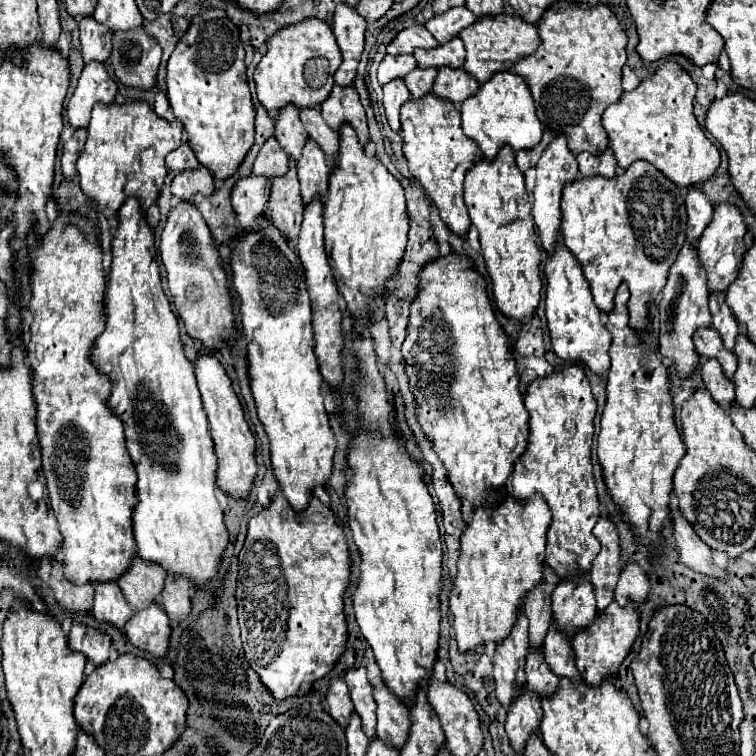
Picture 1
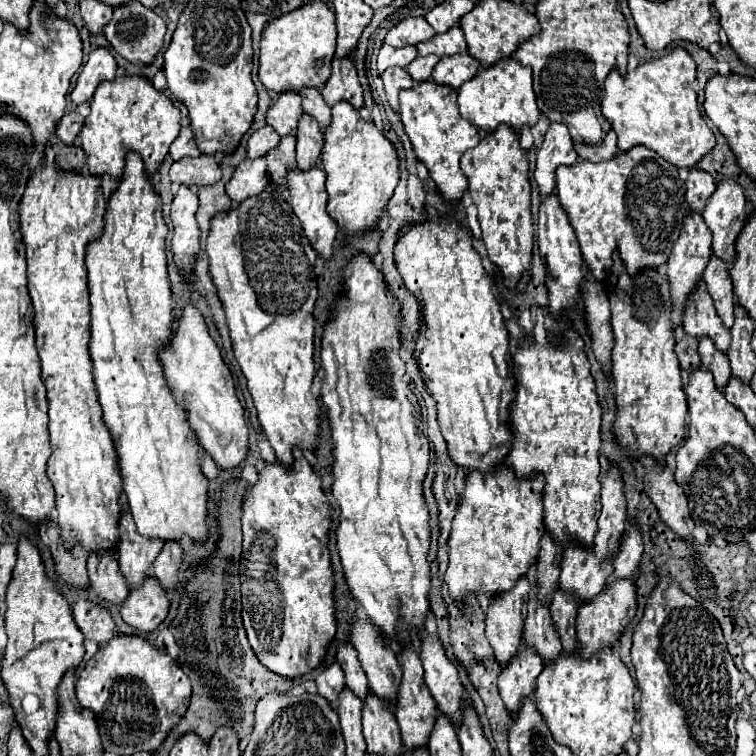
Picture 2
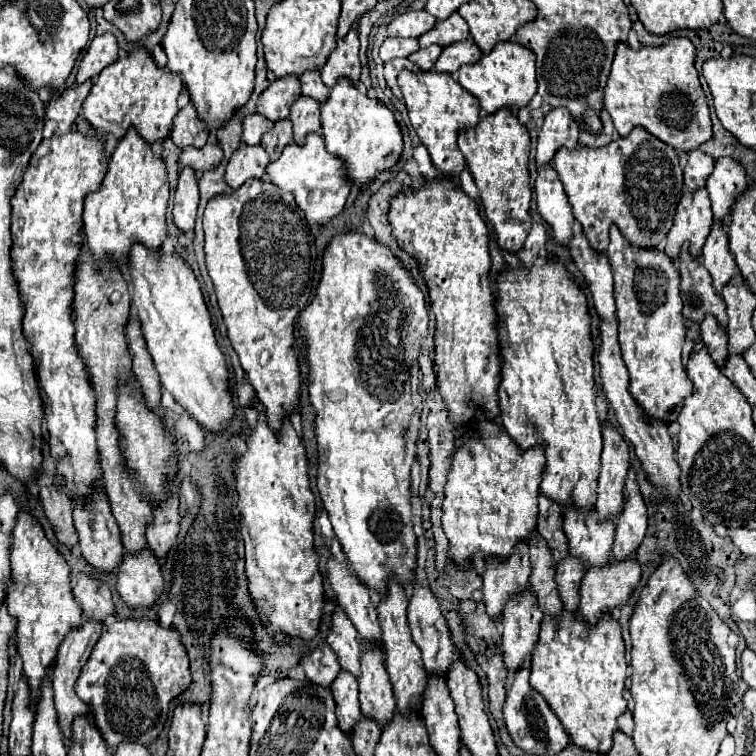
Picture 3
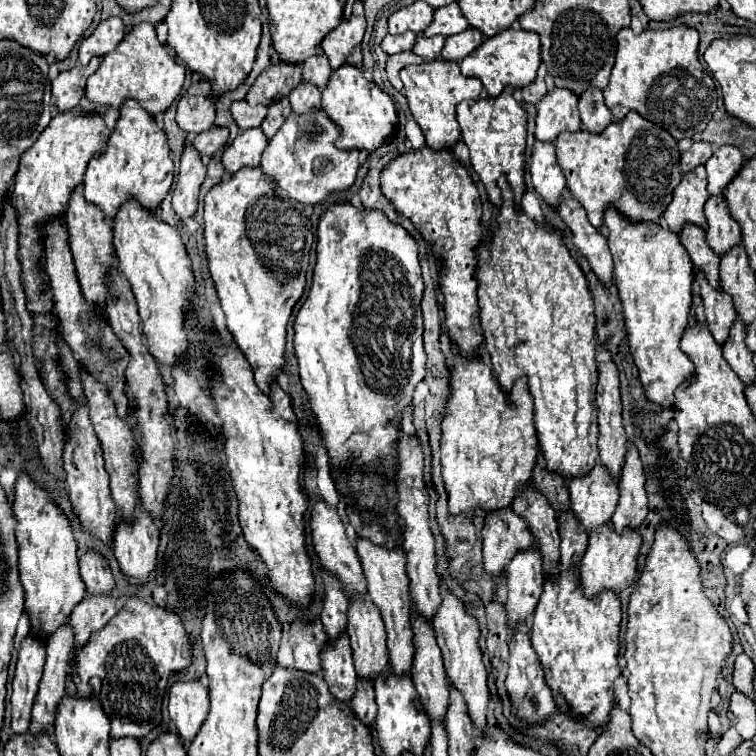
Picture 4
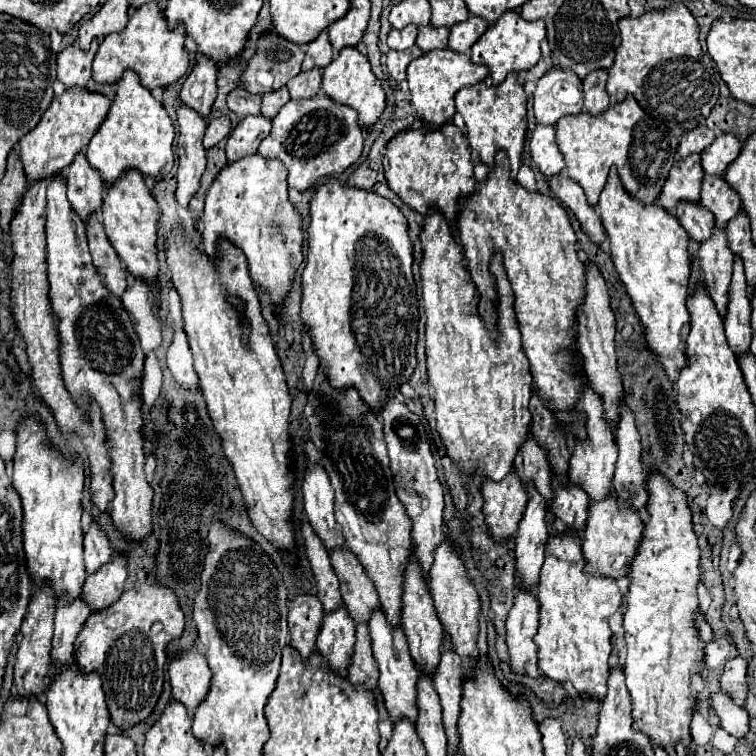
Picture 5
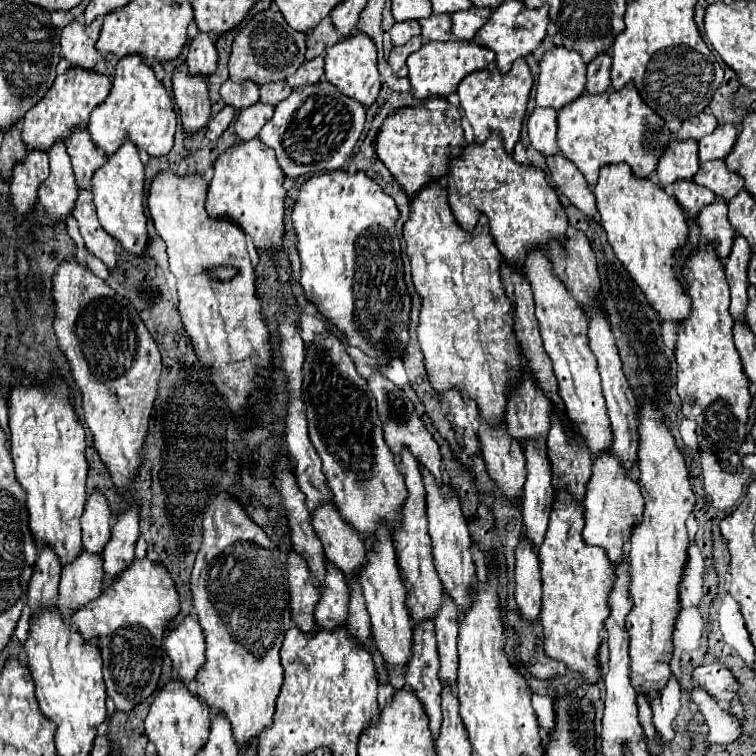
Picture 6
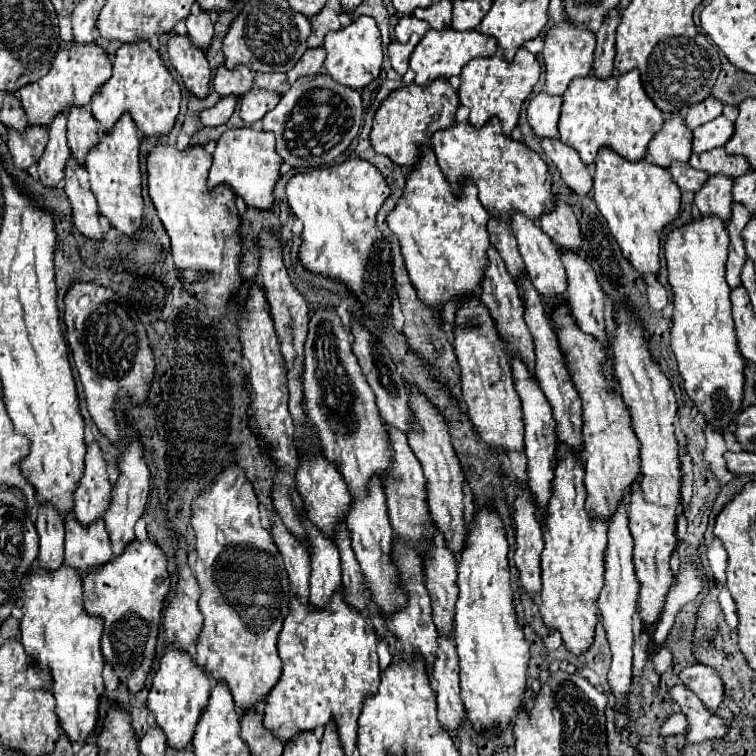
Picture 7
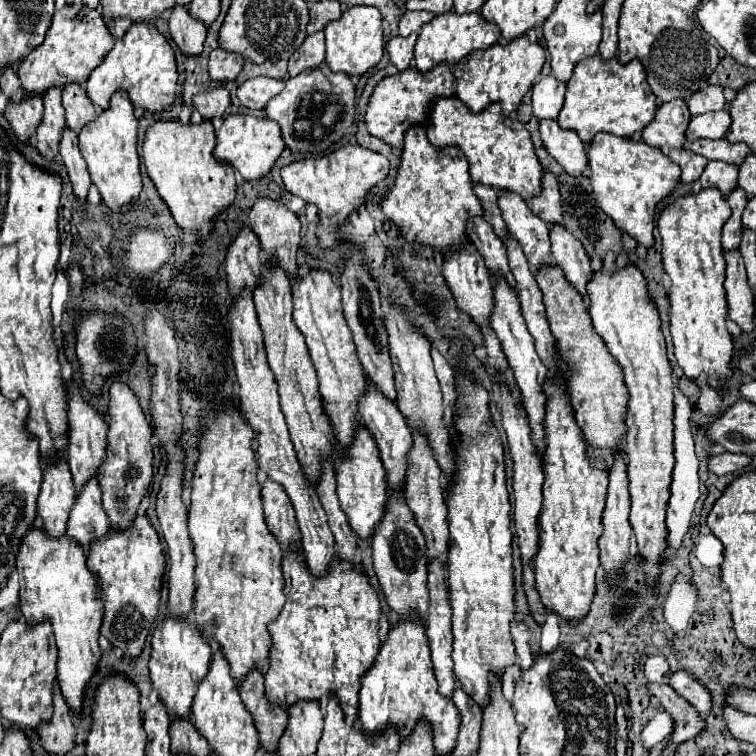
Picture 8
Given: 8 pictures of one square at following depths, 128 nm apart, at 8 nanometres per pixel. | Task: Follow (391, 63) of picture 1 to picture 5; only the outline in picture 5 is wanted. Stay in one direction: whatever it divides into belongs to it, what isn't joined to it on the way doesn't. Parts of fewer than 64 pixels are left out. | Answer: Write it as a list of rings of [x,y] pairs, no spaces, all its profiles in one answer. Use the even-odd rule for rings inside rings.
[[[414,24],[406,26],[404,30],[392,30],[388,34],[388,48],[390,50],[404,50],[404,48],[410,48],[414,46],[416,42],[416,34],[418,34],[418,28]]]

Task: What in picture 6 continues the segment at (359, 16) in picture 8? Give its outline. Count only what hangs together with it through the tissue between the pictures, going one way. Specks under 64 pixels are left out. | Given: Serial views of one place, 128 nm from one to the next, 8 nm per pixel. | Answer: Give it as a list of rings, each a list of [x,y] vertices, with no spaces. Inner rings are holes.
[[[356,34],[336,46],[326,48],[326,66],[324,66],[324,80],[334,84],[342,94],[358,100],[364,106],[372,106],[380,94],[380,74],[376,68],[376,46],[366,34]]]

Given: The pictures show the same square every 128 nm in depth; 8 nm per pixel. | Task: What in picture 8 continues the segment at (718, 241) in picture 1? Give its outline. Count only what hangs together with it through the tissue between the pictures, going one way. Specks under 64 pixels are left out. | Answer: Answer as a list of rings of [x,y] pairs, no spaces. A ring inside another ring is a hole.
[[[718,110],[718,112],[708,112],[708,114],[700,114],[694,116],[690,120],[688,126],[688,140],[700,140],[700,138],[710,138],[710,140],[718,140],[724,138],[724,134],[730,128],[730,114],[726,110]]]

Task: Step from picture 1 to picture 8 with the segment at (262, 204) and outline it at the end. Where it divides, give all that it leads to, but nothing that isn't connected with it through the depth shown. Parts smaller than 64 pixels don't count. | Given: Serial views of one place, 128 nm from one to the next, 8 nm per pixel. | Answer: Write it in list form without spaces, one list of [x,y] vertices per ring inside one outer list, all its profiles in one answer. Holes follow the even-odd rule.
[[[258,76],[258,78],[246,80],[242,86],[238,86],[238,100],[242,102],[244,108],[262,110],[272,100],[272,96],[282,92],[282,88],[284,88],[282,80]]]

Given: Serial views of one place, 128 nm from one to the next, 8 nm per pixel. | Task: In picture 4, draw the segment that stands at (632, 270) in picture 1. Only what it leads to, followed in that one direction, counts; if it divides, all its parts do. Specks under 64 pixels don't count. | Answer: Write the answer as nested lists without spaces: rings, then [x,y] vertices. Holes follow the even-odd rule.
[[[636,112],[612,122],[602,134],[566,132],[558,136],[554,146],[570,194],[584,206],[590,224],[598,230],[602,230],[608,206],[614,206],[618,214],[626,214],[630,222],[660,222],[674,188],[682,180],[676,140]]]

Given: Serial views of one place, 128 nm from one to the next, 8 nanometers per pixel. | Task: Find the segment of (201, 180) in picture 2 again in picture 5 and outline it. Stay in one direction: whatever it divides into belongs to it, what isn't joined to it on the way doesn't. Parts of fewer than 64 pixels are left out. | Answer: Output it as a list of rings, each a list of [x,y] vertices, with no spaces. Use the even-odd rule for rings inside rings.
[[[220,116],[220,118],[212,118],[210,122],[208,122],[208,128],[206,128],[206,134],[204,134],[204,140],[202,140],[202,144],[204,144],[204,148],[208,150],[208,148],[214,148],[220,140],[224,140],[228,134],[230,134],[230,120],[228,120],[228,116]]]

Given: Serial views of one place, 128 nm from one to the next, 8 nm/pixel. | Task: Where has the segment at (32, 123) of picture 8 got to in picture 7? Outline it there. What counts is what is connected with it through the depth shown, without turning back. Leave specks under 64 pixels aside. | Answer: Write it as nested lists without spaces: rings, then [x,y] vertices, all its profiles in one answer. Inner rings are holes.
[[[28,126],[22,134],[18,134],[16,130],[10,130],[8,150],[12,154],[16,168],[28,170],[32,164],[36,164],[42,158],[46,140],[48,140],[48,128],[44,126]]]

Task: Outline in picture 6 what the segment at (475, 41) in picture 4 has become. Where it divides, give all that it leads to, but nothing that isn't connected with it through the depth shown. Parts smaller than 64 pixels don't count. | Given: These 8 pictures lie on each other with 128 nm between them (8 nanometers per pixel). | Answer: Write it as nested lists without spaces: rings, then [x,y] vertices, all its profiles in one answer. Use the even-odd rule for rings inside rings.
[[[468,8],[452,14],[452,36],[456,40],[472,40],[476,32],[490,18],[490,8]]]

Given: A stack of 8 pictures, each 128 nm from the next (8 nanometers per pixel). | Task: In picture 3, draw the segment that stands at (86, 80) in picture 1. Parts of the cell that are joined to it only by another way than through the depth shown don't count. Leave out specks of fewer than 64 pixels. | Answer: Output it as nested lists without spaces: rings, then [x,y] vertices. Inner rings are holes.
[[[102,34],[90,42],[90,48],[86,56],[80,62],[78,74],[76,74],[76,84],[82,84],[94,76],[100,74],[106,66],[110,66],[118,58],[118,44],[112,34]]]

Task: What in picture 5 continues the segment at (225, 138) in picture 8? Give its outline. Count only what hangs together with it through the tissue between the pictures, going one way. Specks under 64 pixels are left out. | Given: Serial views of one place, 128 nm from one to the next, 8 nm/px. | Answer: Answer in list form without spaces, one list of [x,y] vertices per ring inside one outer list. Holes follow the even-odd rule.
[[[260,154],[246,156],[238,162],[226,164],[222,172],[212,182],[206,204],[204,204],[204,250],[210,258],[218,258],[218,240],[228,240],[236,248],[240,248],[246,254],[248,270],[252,282],[268,296],[270,308],[274,318],[280,318],[280,308],[284,306],[290,288],[294,284],[294,274],[302,264],[302,214],[290,204],[288,200],[288,184],[286,184],[286,166],[278,160],[266,160]]]

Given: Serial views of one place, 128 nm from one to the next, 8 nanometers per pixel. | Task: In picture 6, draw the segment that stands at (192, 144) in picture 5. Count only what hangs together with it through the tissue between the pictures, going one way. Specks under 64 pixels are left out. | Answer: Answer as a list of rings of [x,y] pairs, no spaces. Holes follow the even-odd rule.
[[[174,72],[174,102],[180,110],[182,126],[188,136],[206,128],[210,120],[210,98],[206,78],[190,76],[188,72]]]

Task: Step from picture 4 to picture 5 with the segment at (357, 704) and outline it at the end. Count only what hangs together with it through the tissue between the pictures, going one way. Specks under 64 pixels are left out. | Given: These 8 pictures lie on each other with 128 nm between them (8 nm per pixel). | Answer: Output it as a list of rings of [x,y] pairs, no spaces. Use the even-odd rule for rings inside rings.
[[[358,626],[358,632],[356,632],[356,646],[354,646],[348,678],[354,680],[354,684],[366,684],[366,688],[370,688],[370,692],[376,690],[378,664],[372,656],[368,628],[364,628],[364,626]]]

